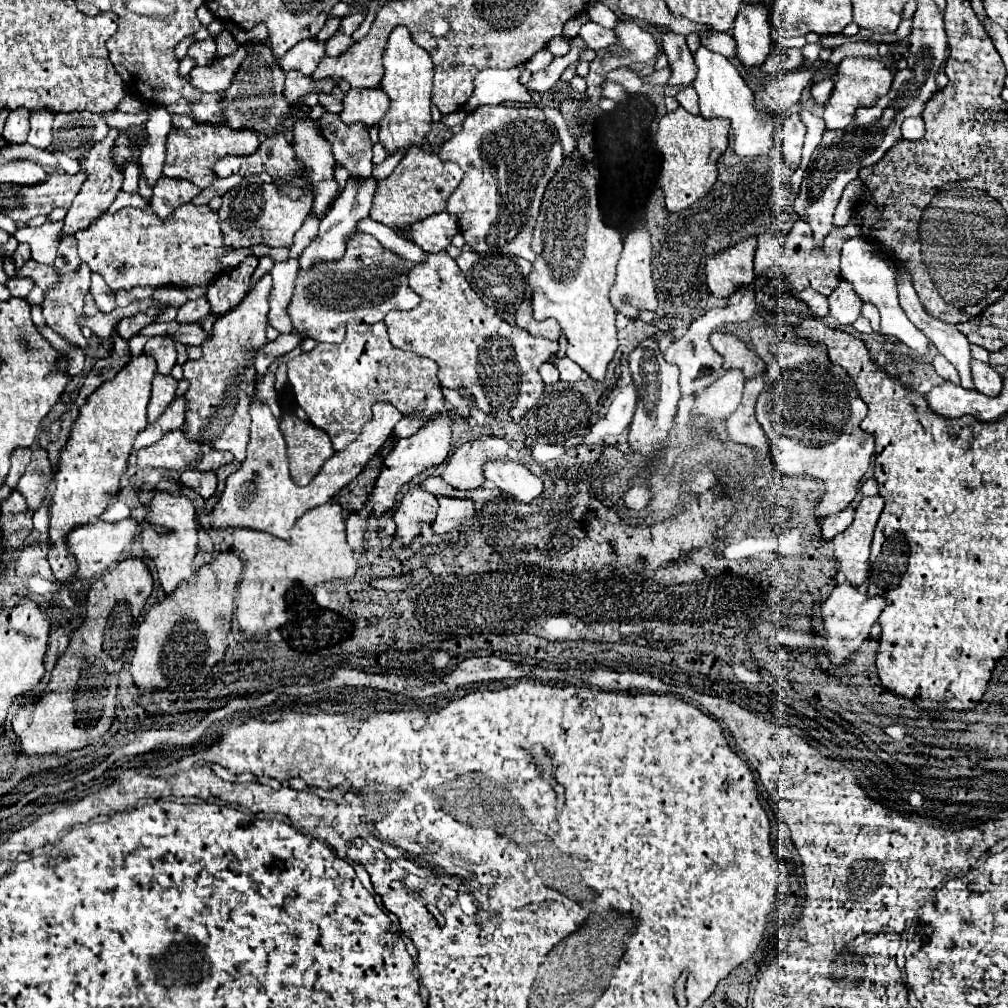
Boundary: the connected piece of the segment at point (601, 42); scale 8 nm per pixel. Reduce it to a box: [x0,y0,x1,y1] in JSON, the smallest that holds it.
[578,22,616,50]

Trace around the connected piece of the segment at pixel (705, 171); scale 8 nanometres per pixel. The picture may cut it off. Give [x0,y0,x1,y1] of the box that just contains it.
[656,108,730,212]

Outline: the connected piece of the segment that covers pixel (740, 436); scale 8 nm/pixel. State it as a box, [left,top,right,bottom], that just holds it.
[726,370,768,460]

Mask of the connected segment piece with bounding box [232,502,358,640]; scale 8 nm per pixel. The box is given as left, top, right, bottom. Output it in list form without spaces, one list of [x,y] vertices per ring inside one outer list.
[[[326,502],[300,516],[290,532],[290,540],[240,526],[234,528],[232,538],[234,550],[244,558],[244,572],[236,596],[236,624],[244,630],[246,640],[268,634],[270,628],[280,628],[294,618],[294,612],[286,610],[284,600],[290,586],[302,584],[306,590],[312,590],[318,582],[352,578],[358,568],[356,554],[346,542],[344,510],[338,502]]]

